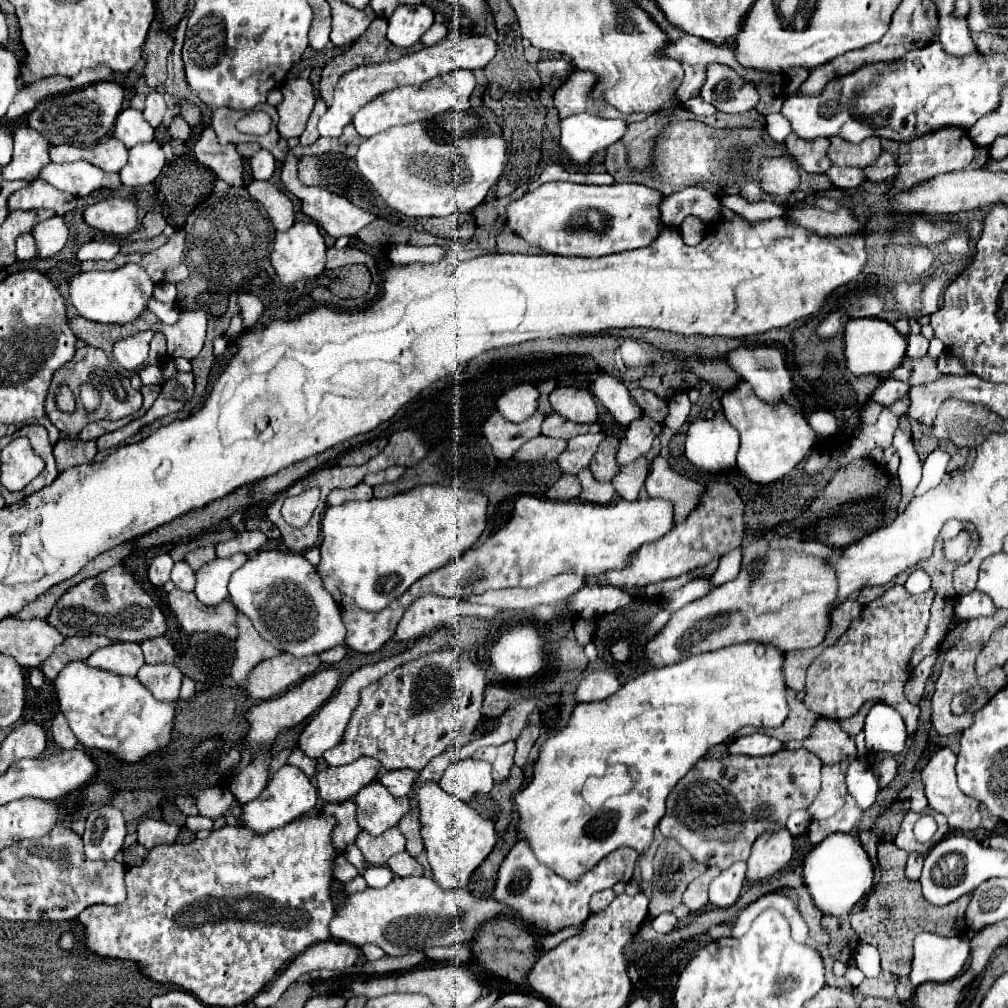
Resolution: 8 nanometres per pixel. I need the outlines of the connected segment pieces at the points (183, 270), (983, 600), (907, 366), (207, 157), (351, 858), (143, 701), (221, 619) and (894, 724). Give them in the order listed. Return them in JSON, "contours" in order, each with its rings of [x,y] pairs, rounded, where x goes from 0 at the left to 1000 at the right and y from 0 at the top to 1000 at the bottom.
{"contours":[[[[176,227],[162,245],[158,245],[146,253],[118,251],[110,259],[84,259],[84,261],[80,261],[80,269],[94,269],[94,267],[104,269],[104,267],[122,265],[126,261],[138,261],[140,265],[144,265],[148,269],[148,275],[154,281],[162,281],[162,279],[176,281],[188,273],[188,265],[182,259],[182,247],[184,247],[184,229]]],[[[965,586],[965,588],[949,594],[947,606],[955,616],[959,616],[959,614],[965,614],[965,612],[983,610],[985,606],[989,606],[989,602],[985,600],[985,596],[975,586]]],[[[918,352],[914,356],[902,356],[902,354],[898,354],[896,360],[884,372],[888,376],[898,378],[898,380],[914,382],[914,380],[920,380],[920,378],[932,376],[936,370],[930,366],[930,358],[924,356],[922,352]]],[[[203,128],[193,144],[195,160],[209,168],[219,180],[229,186],[241,186],[241,162],[233,144],[217,144],[211,128]]],[[[352,836],[344,839],[341,848],[347,856],[354,860],[354,863],[357,867],[359,867],[361,863],[364,861],[364,856],[361,853],[361,850],[357,842],[353,839]]],[[[72,656],[55,676],[59,703],[68,715],[78,737],[108,745],[118,755],[136,757],[142,751],[164,743],[170,737],[174,695],[162,697],[144,684],[136,672],[118,672],[100,664],[92,664],[82,656]]],[[[172,584],[168,588],[168,602],[184,628],[209,626],[227,634],[235,632],[233,612],[237,606],[229,596],[221,596],[215,602],[205,602],[195,594],[193,588]]],[[[870,697],[858,713],[858,737],[862,747],[894,749],[900,737],[896,711],[880,697]]]]}

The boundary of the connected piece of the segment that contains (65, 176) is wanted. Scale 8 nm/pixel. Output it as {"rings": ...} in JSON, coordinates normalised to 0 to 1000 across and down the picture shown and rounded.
{"rings":[[[72,160],[72,162],[49,162],[41,168],[39,176],[53,186],[66,189],[74,195],[86,195],[88,191],[96,188],[118,188],[120,180],[116,178],[116,172],[108,174],[100,170],[98,166],[84,162],[84,160]]]}

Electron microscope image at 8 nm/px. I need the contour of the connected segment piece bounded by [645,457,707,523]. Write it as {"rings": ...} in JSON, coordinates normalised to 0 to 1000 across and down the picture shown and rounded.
{"rings":[[[652,453],[648,457],[648,463],[640,477],[640,485],[644,493],[656,493],[670,499],[670,519],[680,517],[684,509],[695,499],[695,493],[701,487],[699,481],[668,467],[658,453]]]}

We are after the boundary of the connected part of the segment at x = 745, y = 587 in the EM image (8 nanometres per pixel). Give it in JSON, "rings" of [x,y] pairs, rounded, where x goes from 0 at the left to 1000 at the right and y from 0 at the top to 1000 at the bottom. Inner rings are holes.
{"rings":[[[761,533],[749,535],[737,543],[731,574],[709,582],[699,592],[670,606],[654,630],[642,638],[642,656],[648,662],[660,662],[682,654],[682,650],[686,652],[737,636],[765,638],[779,648],[811,642],[822,626],[828,592],[830,570],[822,557],[787,545],[769,547]]]}

